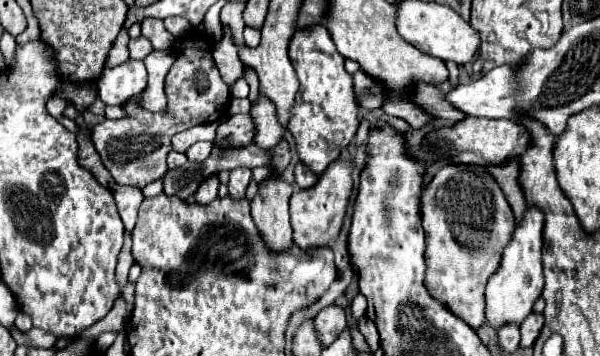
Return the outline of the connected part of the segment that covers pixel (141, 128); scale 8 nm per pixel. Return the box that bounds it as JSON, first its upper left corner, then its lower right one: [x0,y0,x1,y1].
[92,46,230,188]

